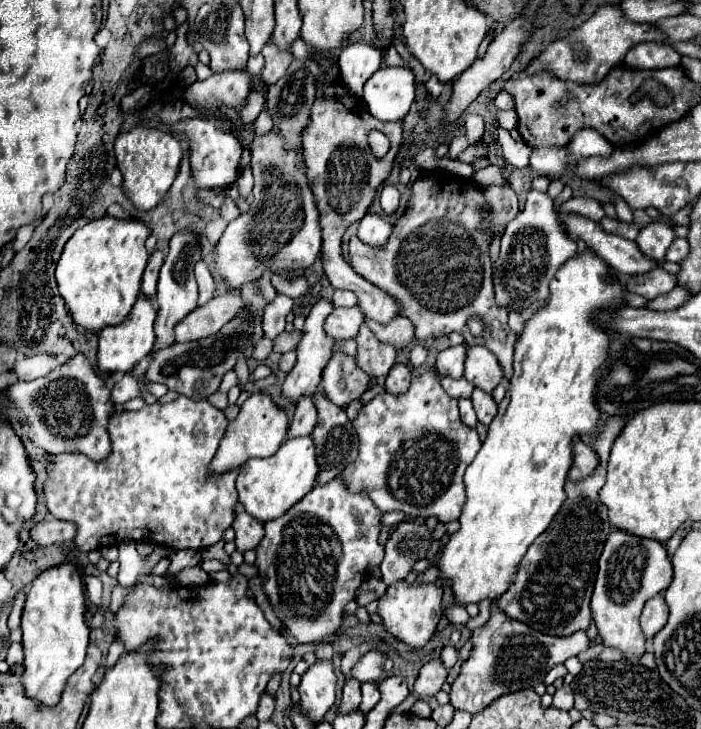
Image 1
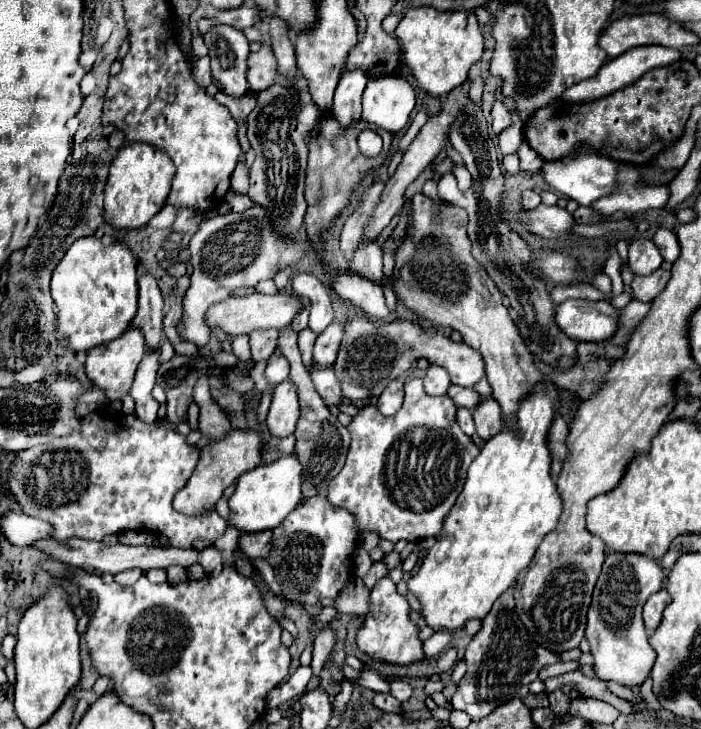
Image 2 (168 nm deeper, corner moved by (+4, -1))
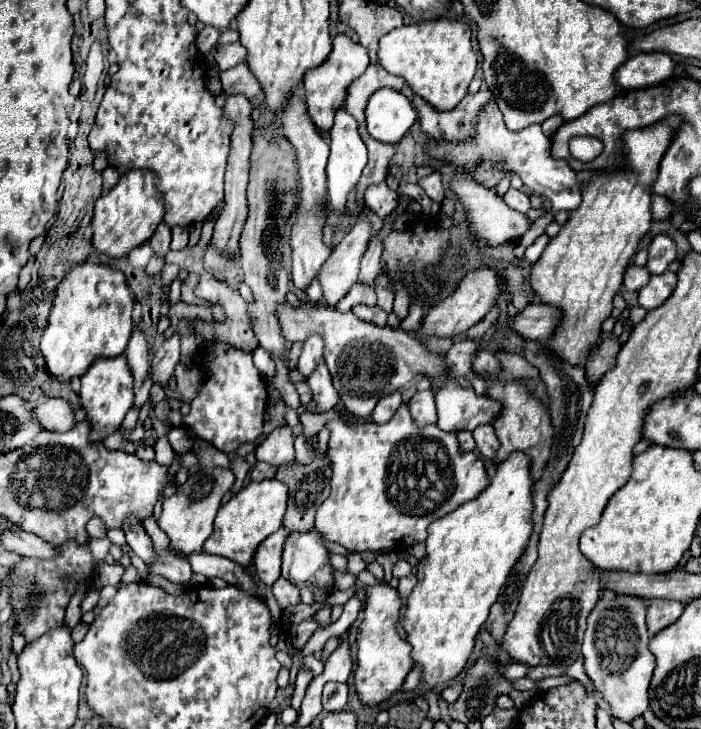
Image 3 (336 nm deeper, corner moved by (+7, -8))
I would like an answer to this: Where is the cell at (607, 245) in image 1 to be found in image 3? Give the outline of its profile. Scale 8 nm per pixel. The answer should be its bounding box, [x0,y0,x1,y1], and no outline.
[451,181,533,247]

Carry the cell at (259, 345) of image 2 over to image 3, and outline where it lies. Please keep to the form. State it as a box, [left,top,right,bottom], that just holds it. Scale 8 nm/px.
[195,273,259,353]

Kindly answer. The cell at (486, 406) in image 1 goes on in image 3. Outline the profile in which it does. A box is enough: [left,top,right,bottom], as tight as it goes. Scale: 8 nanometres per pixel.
[473,425,499,459]

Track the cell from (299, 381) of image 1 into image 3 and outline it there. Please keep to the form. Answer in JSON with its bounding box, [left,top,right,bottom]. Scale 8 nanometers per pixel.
[255,425,295,465]

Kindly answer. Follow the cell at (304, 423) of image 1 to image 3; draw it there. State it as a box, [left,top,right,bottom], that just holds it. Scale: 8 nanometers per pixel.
[251,461,277,481]

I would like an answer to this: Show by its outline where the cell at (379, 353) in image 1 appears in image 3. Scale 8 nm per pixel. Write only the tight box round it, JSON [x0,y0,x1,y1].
[277,301,471,417]

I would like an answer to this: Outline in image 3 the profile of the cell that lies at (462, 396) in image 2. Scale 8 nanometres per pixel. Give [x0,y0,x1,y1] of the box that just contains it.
[437,385,501,431]

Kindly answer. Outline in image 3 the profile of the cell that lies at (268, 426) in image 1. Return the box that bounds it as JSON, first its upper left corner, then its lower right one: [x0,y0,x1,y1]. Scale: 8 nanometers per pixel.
[157,467,235,557]

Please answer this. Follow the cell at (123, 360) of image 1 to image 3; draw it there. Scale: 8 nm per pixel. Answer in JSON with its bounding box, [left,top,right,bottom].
[81,357,133,441]

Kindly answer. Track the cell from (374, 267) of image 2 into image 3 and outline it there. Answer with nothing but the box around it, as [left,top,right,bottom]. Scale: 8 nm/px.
[337,281,377,311]

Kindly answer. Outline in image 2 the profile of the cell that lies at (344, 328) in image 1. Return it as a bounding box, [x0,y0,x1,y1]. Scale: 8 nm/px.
[312,322,344,370]

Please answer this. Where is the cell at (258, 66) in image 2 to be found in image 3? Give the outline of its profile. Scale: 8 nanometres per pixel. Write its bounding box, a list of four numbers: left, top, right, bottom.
[221,61,263,99]

